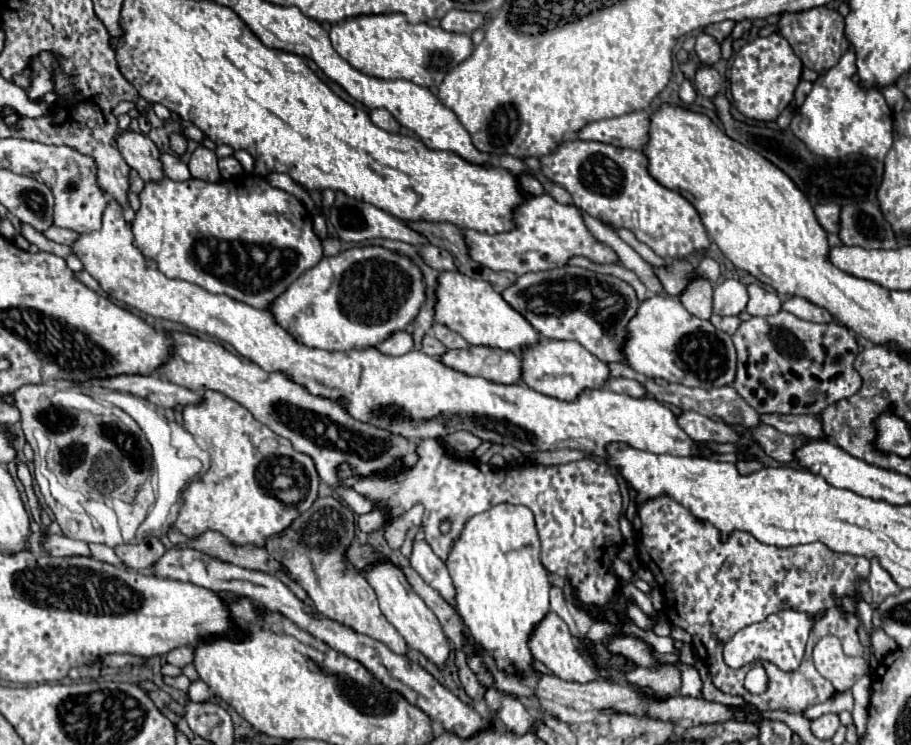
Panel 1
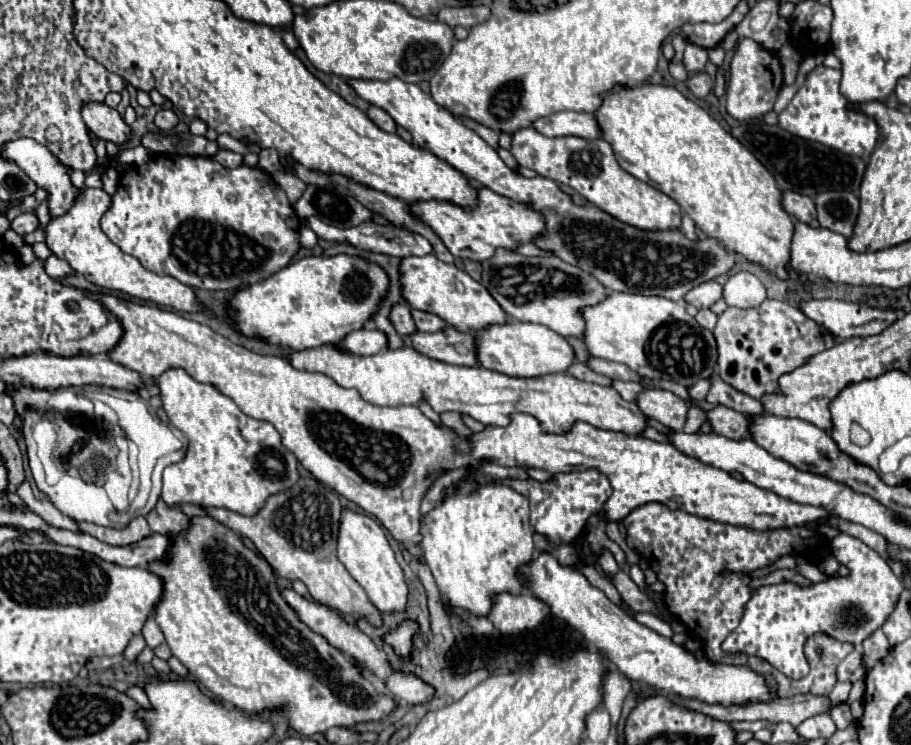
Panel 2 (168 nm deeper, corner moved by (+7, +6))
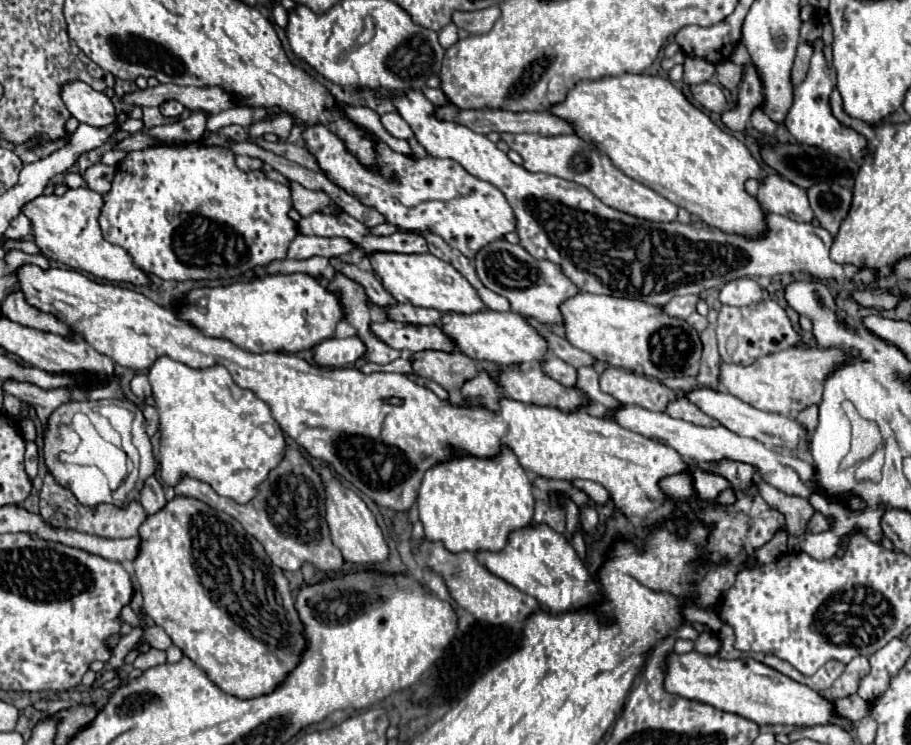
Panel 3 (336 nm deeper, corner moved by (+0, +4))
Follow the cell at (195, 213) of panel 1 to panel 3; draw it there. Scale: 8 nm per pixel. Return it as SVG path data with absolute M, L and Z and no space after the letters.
M192 142L188 146L154 144L154 146L148 146L146 150L128 152L126 158L122 158L118 162L114 182L112 182L110 190L102 196L102 200L104 200L104 206L102 206L98 222L100 222L100 228L102 228L104 240L124 248L132 256L132 260L138 268L146 270L148 274L156 274L162 280L216 280L216 278L234 280L234 278L240 278L244 272L252 270L254 266L266 266L272 260L286 258L288 244L298 234L298 228L296 228L294 220L290 220L290 216L288 216L288 212L292 210L292 198L290 198L288 186L284 186L280 182L274 182L274 180L268 180L260 170L242 172L242 170L238 170L238 166L234 162L234 154L228 148L206 146L206 144L200 144L200 142Z

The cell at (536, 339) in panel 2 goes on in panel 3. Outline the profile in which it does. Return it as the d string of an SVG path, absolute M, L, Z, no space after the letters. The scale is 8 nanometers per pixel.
M482 310L474 314L442 314L440 330L454 342L456 350L468 358L488 360L494 364L530 364L544 360L548 350L546 340L516 312Z

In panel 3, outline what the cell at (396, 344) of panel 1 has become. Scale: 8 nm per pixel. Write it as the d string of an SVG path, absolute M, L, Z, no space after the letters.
M356 336L342 340L328 338L326 342L318 342L318 346L314 346L312 352L314 352L314 362L318 366L342 368L360 360L362 354L366 352L366 346Z

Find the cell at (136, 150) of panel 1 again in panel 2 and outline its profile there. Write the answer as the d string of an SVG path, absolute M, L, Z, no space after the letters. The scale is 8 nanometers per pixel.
M87 104L83 106L81 114L85 124L97 138L113 142L117 146L125 146L129 142L131 128L125 124L125 120L119 116L117 110L105 104Z

